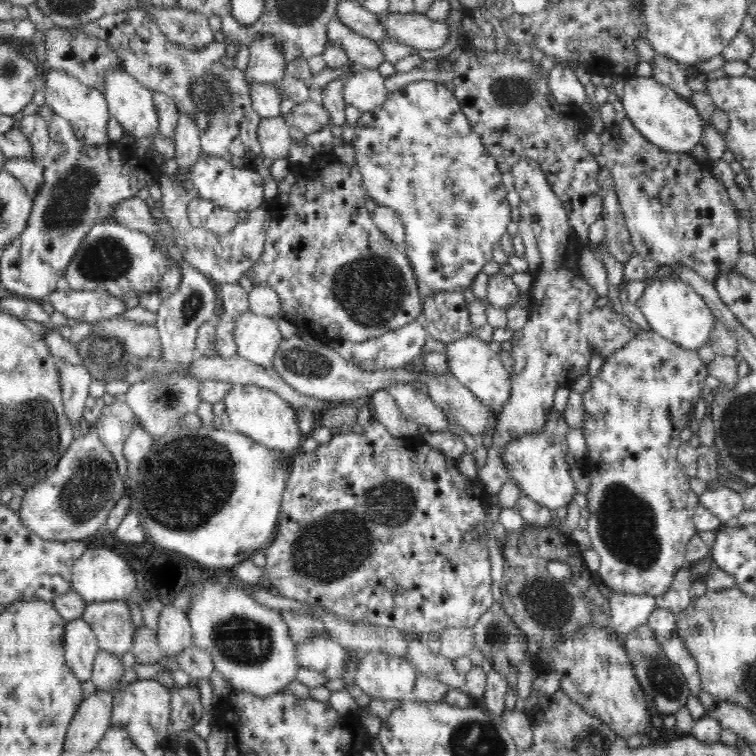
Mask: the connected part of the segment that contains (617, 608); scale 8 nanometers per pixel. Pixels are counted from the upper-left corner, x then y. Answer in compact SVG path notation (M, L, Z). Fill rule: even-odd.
M619 591L607 598L610 605L610 627L621 637L634 628L647 624L650 614L657 608L656 597L648 594L626 594Z

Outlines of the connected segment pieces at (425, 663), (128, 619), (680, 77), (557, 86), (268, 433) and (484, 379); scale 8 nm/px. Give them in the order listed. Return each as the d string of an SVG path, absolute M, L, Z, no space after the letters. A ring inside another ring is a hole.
M404 633L404 635L408 641L407 653L411 658L410 661L418 672L424 672L428 677L438 679L452 688L460 689L463 693L468 694L465 675L455 669L452 660L442 654L432 653L426 638L415 637L408 633Z
M124 599L86 602L81 617L97 635L99 650L119 657L130 652L136 627Z
M656 54L651 66L653 68L652 76L660 84L670 87L684 99L690 100L693 91L688 85L688 68L660 54Z
M558 64L554 68L551 67L548 73L548 87L552 97L560 104L582 105L590 100L571 67Z
M236 384L222 402L234 431L284 455L287 452L294 452L294 450L298 453L303 448L303 439L306 436L302 435L297 426L297 412L278 394L253 385Z
M468 334L456 340L445 342L445 345L445 363L450 368L452 375L485 406L498 414L504 404L510 400L510 394L512 394L511 374L505 370L499 354L491 350L488 343L476 334Z

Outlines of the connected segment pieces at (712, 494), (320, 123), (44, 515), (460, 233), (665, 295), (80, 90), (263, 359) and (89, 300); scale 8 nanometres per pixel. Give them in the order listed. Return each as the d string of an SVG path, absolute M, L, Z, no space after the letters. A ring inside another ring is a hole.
M724 486L704 492L699 496L699 505L717 516L722 525L736 523L738 516L745 510L741 494Z
M310 99L306 102L295 104L291 113L286 114L284 119L287 124L293 126L304 134L312 134L322 130L326 125L332 124L329 112L324 105L314 103Z
M96 424L89 429L86 434L78 436L71 442L52 474L48 474L48 478L38 481L38 484L34 484L26 491L18 514L24 525L40 538L51 541L84 541L101 531L101 526L106 523L112 508L117 506L124 494L128 494L127 484L118 472L112 453L100 440Z
M420 80L389 93L384 104L363 112L355 126L352 140L356 167L360 171L366 194L378 207L392 208L403 220L406 238L405 253L413 266L422 296L430 292L462 293L471 288L484 264L492 260L494 244L512 218L502 185L502 172L496 160L473 130L459 102L446 84Z
M674 275L655 279L648 284L636 303L640 306L642 315L646 317L649 328L678 346L697 352L701 346L709 344L716 317L704 299L687 282Z
M47 70L44 99L45 105L58 116L65 118L70 123L75 137L83 140L87 146L102 146L110 141L106 126L111 114L104 94L99 90L84 86L80 80L65 70Z
M250 310L242 312L235 319L234 340L237 354L264 369L272 367L273 356L279 350L282 333L278 322L274 318L252 313Z
M54 291L46 296L56 312L86 323L118 317L126 310L124 300L108 291Z

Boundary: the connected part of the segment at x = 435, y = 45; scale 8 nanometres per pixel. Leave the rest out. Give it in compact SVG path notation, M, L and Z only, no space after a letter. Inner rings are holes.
M386 12L380 16L379 22L385 27L388 38L414 48L438 50L450 40L446 22L430 20L416 12L406 15Z

